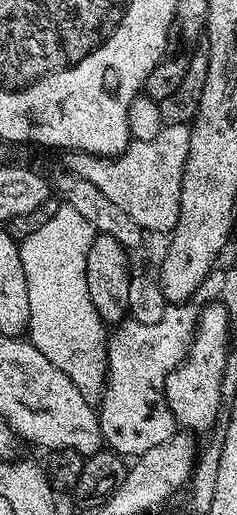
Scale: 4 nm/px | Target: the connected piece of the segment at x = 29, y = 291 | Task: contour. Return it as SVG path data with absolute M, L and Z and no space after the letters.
M61 204L58 212L24 242L19 243L22 272L26 276L26 296L30 296L27 341L54 368L58 368L82 392L87 402L99 403L108 377L108 340L106 323L98 316L86 288L86 256L94 229L74 208Z

